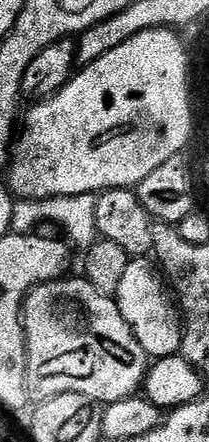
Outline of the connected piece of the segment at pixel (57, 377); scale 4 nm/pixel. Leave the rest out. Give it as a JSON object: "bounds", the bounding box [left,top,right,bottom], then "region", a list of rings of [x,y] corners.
{"bounds":[23,275,151,403],"region":[[[66,275],[55,281],[44,281],[42,285],[37,285],[25,296],[25,307],[23,310],[25,350],[27,351],[27,367],[25,371],[32,396],[37,399],[44,399],[47,397],[54,397],[55,395],[63,395],[64,393],[78,393],[79,395],[87,395],[93,401],[102,403],[121,401],[125,397],[134,396],[145,384],[145,375],[148,373],[151,364],[149,354],[143,351],[139,339],[135,339],[131,327],[123,319],[123,315],[119,311],[116,300],[107,295],[103,295],[99,291],[95,291],[95,287],[91,287],[91,283],[85,280],[84,276],[73,276],[74,275]]]}

